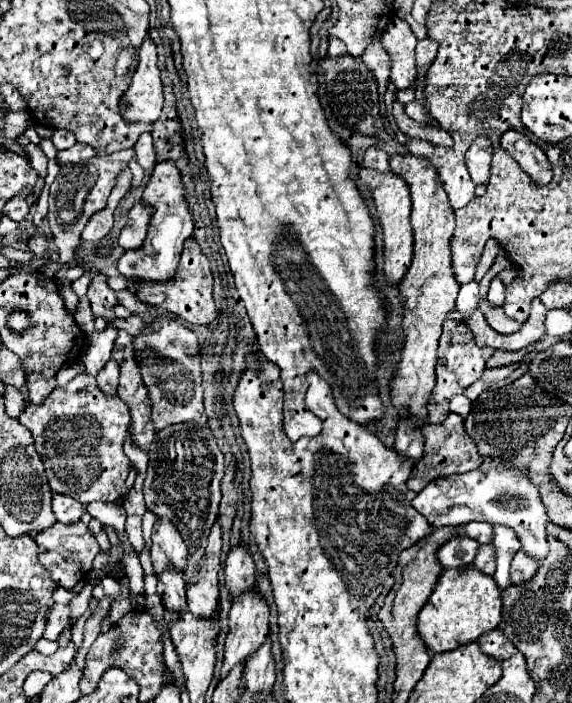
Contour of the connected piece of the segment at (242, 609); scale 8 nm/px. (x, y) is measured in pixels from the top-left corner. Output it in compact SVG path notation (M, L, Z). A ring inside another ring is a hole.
M251 589L233 601L229 613L229 635L225 639L225 661L221 677L225 677L237 663L247 661L259 649L269 633L269 605L259 589Z

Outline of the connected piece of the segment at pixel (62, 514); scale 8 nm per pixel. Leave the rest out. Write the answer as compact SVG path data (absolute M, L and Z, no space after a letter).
M53 493L53 513L55 513L57 521L71 525L73 521L81 521L85 511L87 511L87 507L79 505L79 501L75 501L73 497Z

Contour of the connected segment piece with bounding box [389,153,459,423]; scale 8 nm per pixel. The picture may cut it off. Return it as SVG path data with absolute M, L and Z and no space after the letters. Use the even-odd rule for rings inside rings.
M391 155L391 169L401 175L413 199L411 225L415 233L415 253L413 263L407 275L401 281L401 293L405 293L405 329L407 337L401 349L399 371L391 381L391 399L397 411L405 411L407 407L415 413L415 421L421 423L427 415L427 399L435 387L435 365L437 365L437 345L441 337L441 325L445 317L455 309L455 299L459 293L459 281L453 273L451 263L451 237L455 231L455 211L449 205L447 191L435 175L435 167L425 157L407 155Z

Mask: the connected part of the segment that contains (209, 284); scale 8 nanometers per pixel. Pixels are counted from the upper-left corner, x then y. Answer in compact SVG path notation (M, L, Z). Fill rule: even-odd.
M189 237L185 241L177 273L165 283L141 281L137 297L191 325L209 325L217 317L217 309L215 309L215 301L213 301L213 275L209 269L209 261L193 237Z

